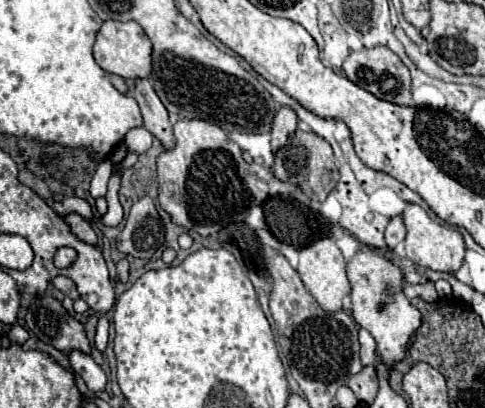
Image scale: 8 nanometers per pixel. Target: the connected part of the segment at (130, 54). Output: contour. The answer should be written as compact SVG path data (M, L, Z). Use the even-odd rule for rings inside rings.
M106 21L102 25L102 29L98 31L98 37L94 43L94 59L108 73L116 73L124 79L150 77L150 73L152 73L150 55L152 55L152 43L150 43L148 35L144 33L144 29L134 21L128 21L128 23Z

